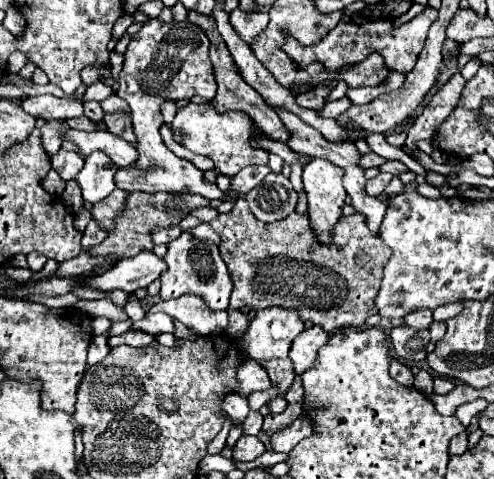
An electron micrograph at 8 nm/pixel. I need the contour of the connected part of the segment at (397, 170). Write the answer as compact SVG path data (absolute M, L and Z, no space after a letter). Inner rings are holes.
M387 160L379 168L380 172L391 173L395 176L401 175L403 172L409 171L409 169L401 161L398 160Z

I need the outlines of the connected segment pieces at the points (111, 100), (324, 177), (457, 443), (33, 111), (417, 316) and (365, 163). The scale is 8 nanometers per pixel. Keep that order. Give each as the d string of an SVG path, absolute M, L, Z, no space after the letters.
M109 96L107 100L101 102L101 108L103 108L107 114L113 114L113 112L125 112L125 114L129 114L129 106L127 106L125 100L121 100L119 96Z
M313 158L303 168L303 186L309 200L309 220L317 234L317 240L329 244L333 238L333 226L343 216L345 188L341 184L341 168L329 164L329 160Z
M467 432L455 436L451 442L449 442L449 454L451 456L459 456L467 450Z
M53 94L25 98L21 100L21 108L27 114L43 120L67 120L67 118L83 116L83 104L79 100L57 98Z
M417 310L405 316L405 324L409 324L411 328L429 328L433 324L433 312L431 310Z
M375 152L361 154L361 158L359 158L359 166L361 166L361 168L377 168L377 166L379 166L379 164L383 164L383 162L385 162L385 158L377 156Z

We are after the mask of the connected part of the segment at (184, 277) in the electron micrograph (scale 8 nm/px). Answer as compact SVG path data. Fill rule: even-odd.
M183 232L177 240L167 244L167 254L165 254L165 264L167 270L160 276L161 300L171 300L179 298L183 294L195 294L203 298L211 310L227 310L229 308L229 296L233 290L233 282L229 276L229 270L219 254L217 244L209 240L199 240L191 232Z

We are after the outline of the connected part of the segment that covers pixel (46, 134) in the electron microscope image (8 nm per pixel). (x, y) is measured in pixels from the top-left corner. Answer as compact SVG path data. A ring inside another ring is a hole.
M47 122L43 128L41 128L41 132L43 132L43 148L45 148L45 152L49 154L49 156L53 156L57 150L59 150L59 146L61 146L61 136L59 136L59 122Z

